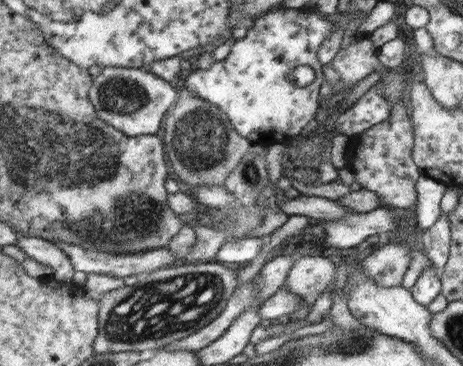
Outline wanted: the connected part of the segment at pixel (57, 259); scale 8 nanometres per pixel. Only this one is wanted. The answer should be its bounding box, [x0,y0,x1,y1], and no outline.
[18,237,75,281]

